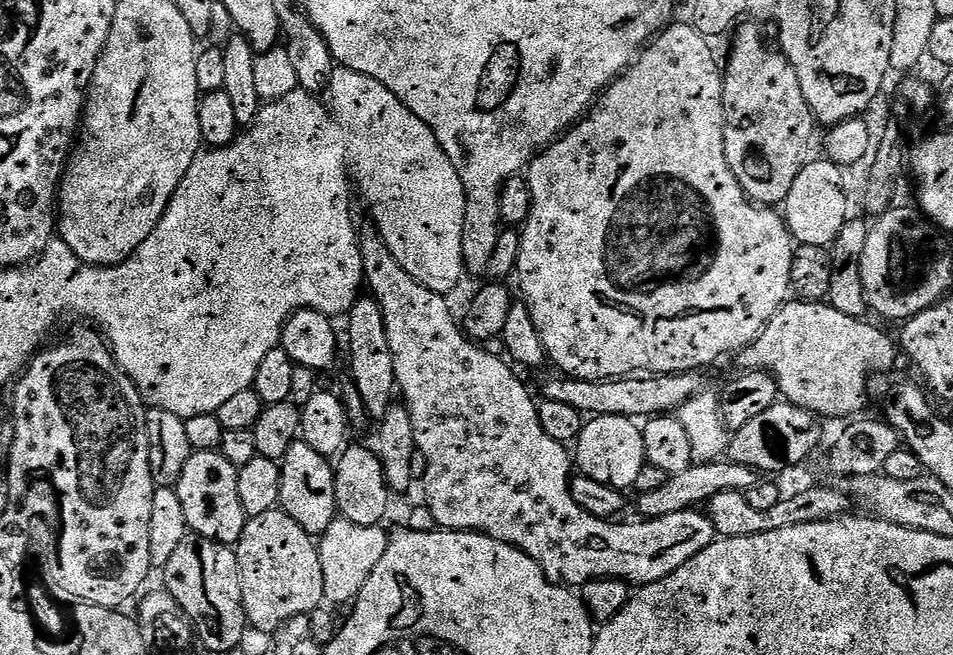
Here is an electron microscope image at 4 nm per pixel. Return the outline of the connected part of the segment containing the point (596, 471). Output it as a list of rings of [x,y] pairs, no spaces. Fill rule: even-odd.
[[[593,416],[587,421],[574,444],[574,464],[583,475],[611,488],[631,489],[646,463],[641,425],[626,416]]]

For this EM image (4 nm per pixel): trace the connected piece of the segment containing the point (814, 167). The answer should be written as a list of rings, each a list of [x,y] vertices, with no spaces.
[[[827,158],[811,159],[802,168],[782,206],[785,224],[799,244],[829,247],[849,217],[850,201],[844,196],[841,167]]]

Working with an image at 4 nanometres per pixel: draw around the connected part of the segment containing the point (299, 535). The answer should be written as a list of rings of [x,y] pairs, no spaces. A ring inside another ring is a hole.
[[[273,510],[251,517],[234,551],[240,564],[248,622],[253,629],[275,633],[289,620],[308,616],[319,604],[325,603],[326,577],[322,574],[317,541],[290,514]]]

